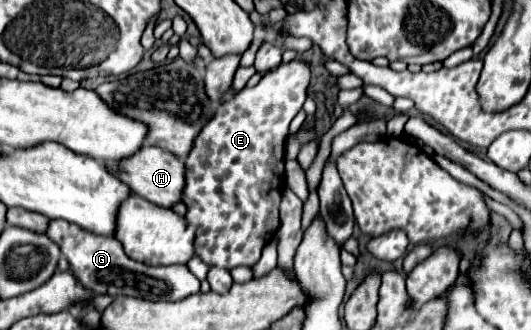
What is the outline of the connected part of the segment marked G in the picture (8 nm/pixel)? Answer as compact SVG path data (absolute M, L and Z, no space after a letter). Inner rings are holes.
M50 220L46 234L50 234L50 238L62 248L62 254L68 258L76 278L94 294L108 294L108 296L126 294L144 300L176 302L190 294L200 292L200 280L186 266L182 264L148 266L144 262L138 262L122 250L122 244L116 238L96 236L66 220Z

